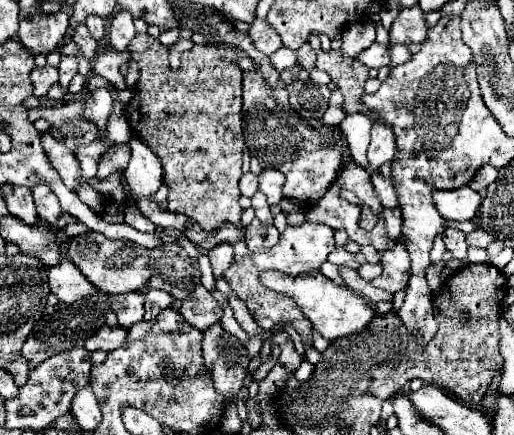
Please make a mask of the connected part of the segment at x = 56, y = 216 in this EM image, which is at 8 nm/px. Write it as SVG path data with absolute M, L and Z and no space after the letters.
M38 185L32 189L32 195L34 195L34 203L36 203L36 209L38 209L38 217L44 219L46 223L50 223L52 227L66 227L70 223L76 223L76 219L68 213L62 211L60 203L58 203L58 197L44 185Z

